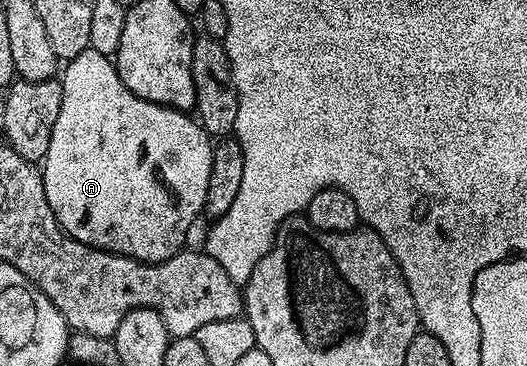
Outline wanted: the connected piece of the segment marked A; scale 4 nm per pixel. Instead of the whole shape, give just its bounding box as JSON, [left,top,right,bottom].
[41,49,214,261]

